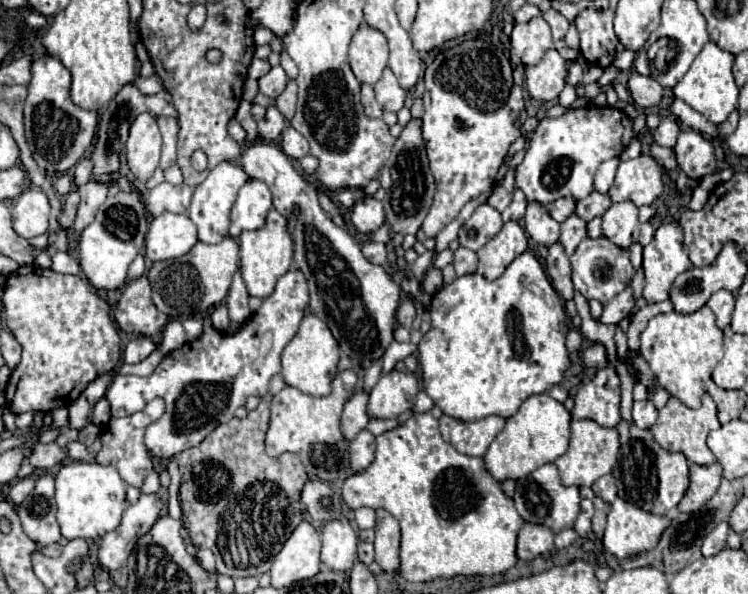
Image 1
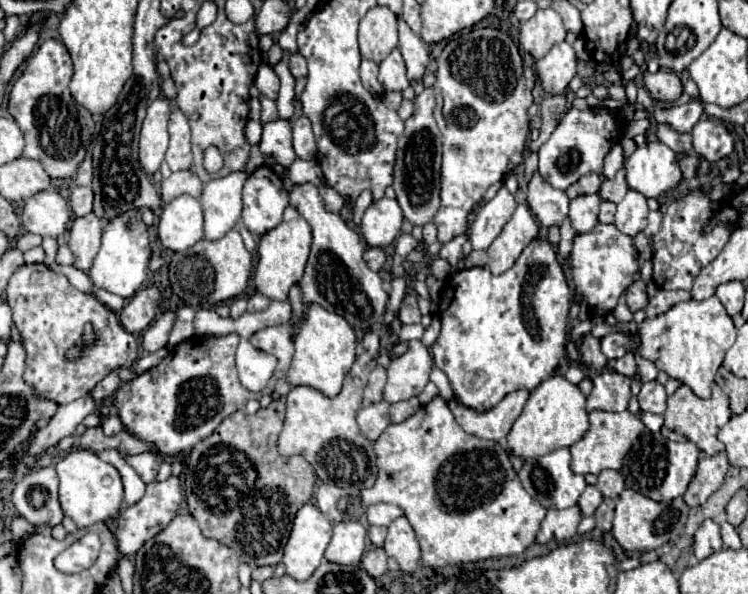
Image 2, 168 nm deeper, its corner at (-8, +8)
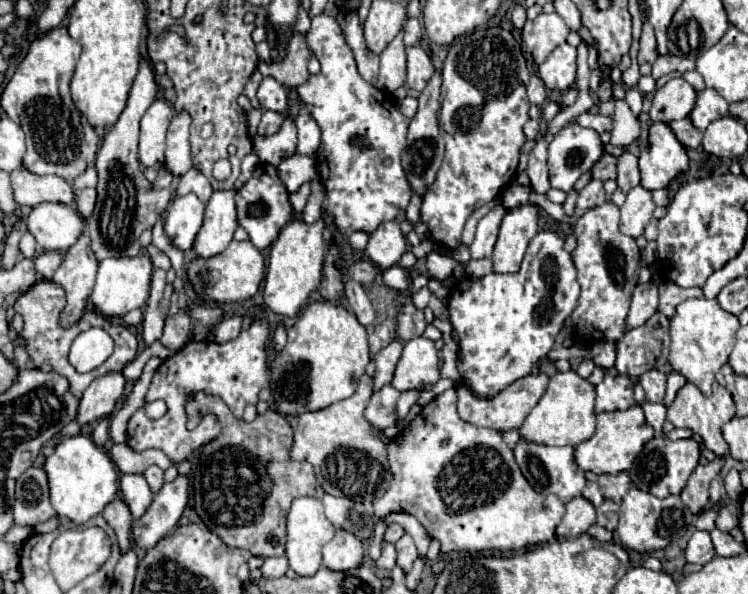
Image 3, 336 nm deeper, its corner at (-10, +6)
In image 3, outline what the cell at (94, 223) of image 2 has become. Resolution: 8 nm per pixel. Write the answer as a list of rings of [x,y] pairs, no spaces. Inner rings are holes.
[[[82,235],[66,253],[56,269],[52,281],[66,291],[66,307],[60,313],[60,325],[72,327],[78,323],[86,311],[94,279],[96,279],[98,261],[90,249],[88,235]]]

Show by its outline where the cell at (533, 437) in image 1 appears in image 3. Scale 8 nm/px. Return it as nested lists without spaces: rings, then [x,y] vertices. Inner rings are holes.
[[[576,371],[552,375],[546,393],[520,427],[520,437],[544,445],[572,445],[572,447],[580,445],[582,441],[590,439],[596,429],[594,399],[596,399],[594,385],[582,379]]]

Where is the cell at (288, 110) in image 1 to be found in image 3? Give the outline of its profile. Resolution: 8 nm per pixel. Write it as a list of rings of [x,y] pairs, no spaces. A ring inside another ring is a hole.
[[[294,33],[290,43],[288,43],[288,55],[284,61],[280,61],[278,65],[273,62],[260,62],[258,69],[260,73],[266,77],[274,77],[278,83],[286,85],[286,87],[298,87],[302,83],[308,81],[310,73],[308,73],[308,61],[310,61],[312,53],[308,49],[308,43],[304,39],[302,33]]]

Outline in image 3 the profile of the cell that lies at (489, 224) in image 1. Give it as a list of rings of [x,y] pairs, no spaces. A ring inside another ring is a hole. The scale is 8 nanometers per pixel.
[[[496,205],[494,209],[490,209],[486,213],[486,217],[480,219],[478,229],[476,229],[476,239],[470,245],[472,259],[488,259],[488,257],[492,257],[492,249],[494,249],[494,243],[496,243],[498,229],[500,229],[504,213],[506,213],[506,209],[502,205]]]

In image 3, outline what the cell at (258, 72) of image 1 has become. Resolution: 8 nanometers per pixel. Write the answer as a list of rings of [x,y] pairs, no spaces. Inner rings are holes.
[[[286,117],[282,129],[270,137],[254,137],[254,151],[264,163],[278,165],[282,159],[296,153],[296,125]]]

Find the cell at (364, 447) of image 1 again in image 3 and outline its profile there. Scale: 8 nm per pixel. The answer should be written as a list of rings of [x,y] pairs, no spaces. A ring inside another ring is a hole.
[[[384,385],[380,391],[372,395],[370,405],[366,409],[366,419],[378,429],[386,429],[394,425],[398,397],[400,397],[400,391],[396,391],[392,385]]]

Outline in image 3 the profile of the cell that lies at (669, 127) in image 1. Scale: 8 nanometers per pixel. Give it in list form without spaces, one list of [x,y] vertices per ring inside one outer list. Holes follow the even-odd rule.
[[[704,89],[698,93],[698,101],[696,101],[694,111],[690,113],[690,119],[700,131],[704,131],[712,121],[716,121],[724,115],[728,115],[726,99],[716,95],[716,91],[712,91],[712,89]]]

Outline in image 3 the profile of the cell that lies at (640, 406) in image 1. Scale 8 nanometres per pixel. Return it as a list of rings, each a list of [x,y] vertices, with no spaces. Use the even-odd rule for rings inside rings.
[[[652,369],[652,371],[642,373],[638,381],[640,381],[642,389],[646,391],[648,401],[662,403],[662,397],[664,397],[664,391],[666,391],[666,373]]]

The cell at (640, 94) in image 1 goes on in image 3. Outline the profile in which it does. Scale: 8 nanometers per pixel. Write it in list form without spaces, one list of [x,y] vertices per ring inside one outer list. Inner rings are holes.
[[[674,77],[664,87],[656,89],[652,99],[650,119],[664,123],[684,119],[694,109],[694,103],[696,103],[694,87],[682,77]]]

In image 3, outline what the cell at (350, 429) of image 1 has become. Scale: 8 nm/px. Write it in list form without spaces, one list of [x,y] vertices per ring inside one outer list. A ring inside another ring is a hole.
[[[394,339],[388,347],[380,349],[374,355],[374,363],[376,363],[376,375],[374,375],[374,391],[378,391],[380,387],[384,387],[386,383],[392,381],[396,363],[400,359],[402,353],[402,343],[398,339]]]

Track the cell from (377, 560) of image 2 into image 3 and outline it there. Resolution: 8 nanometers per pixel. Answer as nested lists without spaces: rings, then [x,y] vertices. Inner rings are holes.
[[[382,541],[382,543],[384,543],[382,555],[376,561],[376,565],[382,567],[382,569],[392,569],[396,565],[396,547],[394,547],[394,543],[388,543],[388,541]]]

